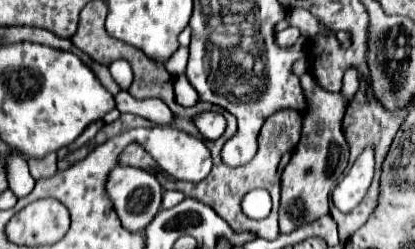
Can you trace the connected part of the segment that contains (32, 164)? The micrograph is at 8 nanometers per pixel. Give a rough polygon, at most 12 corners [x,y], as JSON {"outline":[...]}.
{"outline":[[55,155],[29,159],[33,179],[57,173]]}

